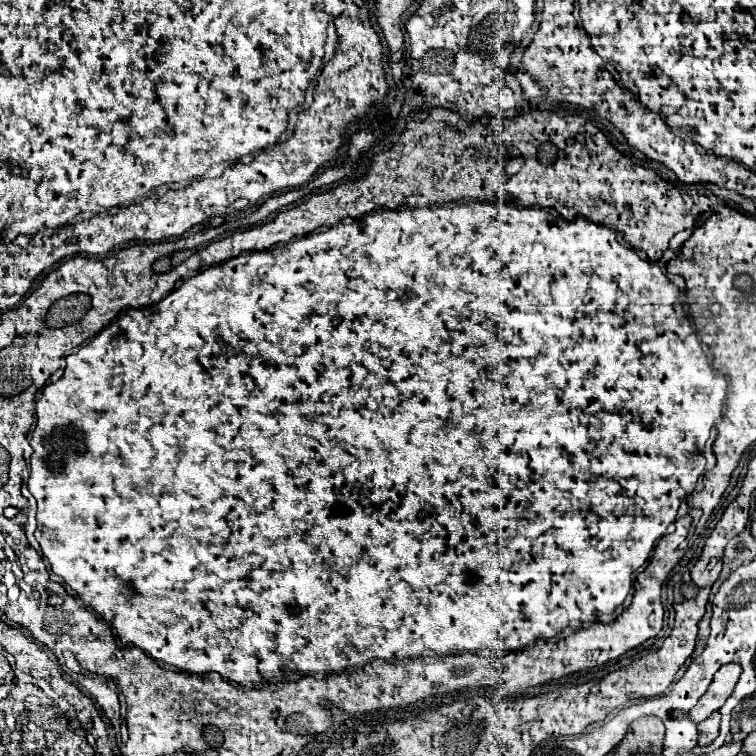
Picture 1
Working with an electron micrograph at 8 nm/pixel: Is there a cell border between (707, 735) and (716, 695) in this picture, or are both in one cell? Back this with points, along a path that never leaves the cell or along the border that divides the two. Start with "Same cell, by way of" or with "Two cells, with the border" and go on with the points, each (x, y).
Two cells, with the border (697, 724), (700, 724), (702, 721), (708, 719), (708, 717), (711, 717), (712, 713), (719, 711)

